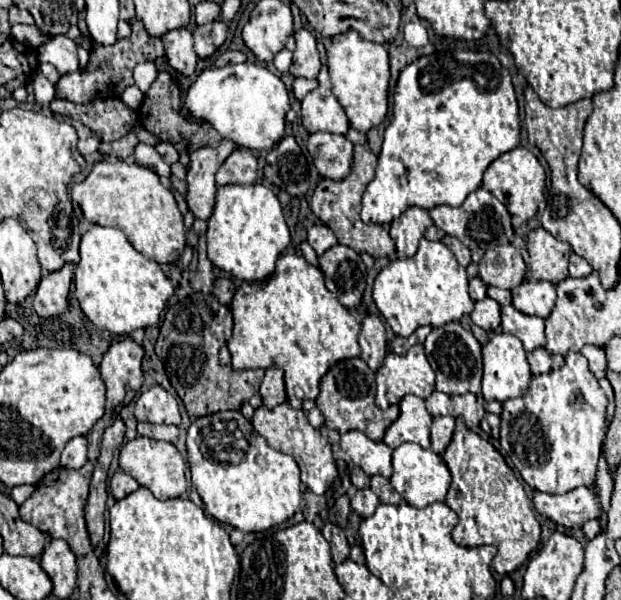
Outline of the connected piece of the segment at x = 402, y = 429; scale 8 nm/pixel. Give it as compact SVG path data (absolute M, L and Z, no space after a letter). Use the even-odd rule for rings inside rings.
M406 395L400 401L400 417L386 429L384 443L392 449L402 443L418 443L430 449L430 423L432 415L426 411L424 401L416 395Z

